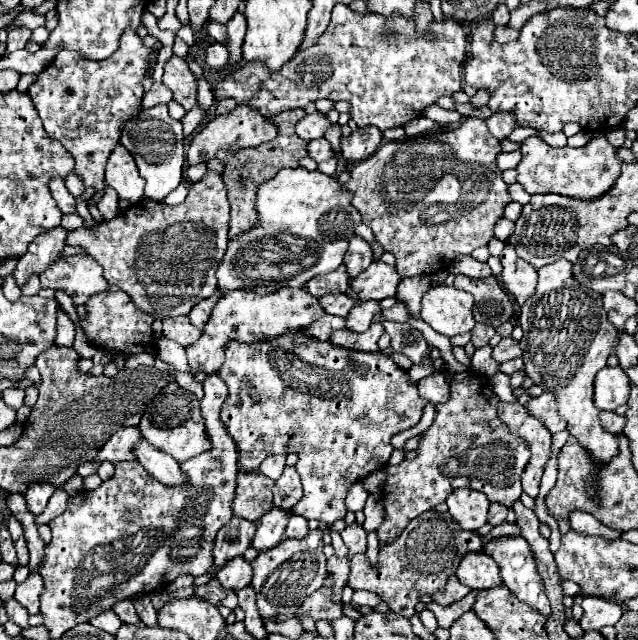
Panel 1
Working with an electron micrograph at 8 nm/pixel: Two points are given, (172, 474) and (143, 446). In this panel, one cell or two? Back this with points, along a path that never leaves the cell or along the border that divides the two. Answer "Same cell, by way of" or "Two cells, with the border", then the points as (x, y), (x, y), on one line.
Same cell, by way of (160, 462)

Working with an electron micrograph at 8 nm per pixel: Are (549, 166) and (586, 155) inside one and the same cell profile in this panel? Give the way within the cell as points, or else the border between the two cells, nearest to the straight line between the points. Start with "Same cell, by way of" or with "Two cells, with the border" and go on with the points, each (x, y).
Same cell, by way of (566, 161)

